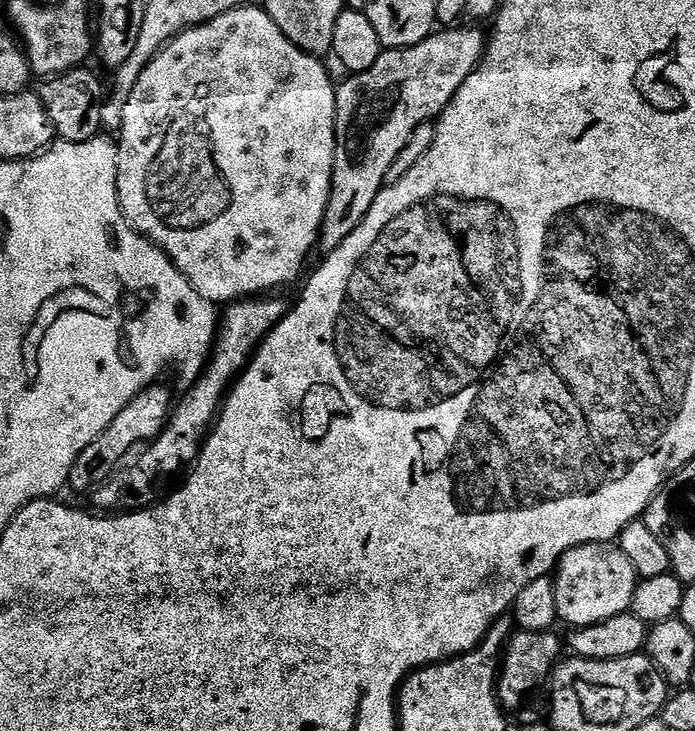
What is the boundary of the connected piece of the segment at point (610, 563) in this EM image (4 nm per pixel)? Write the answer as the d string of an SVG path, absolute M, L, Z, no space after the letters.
M615 543L579 544L560 557L554 569L558 617L572 628L594 626L629 611L638 577L630 558Z

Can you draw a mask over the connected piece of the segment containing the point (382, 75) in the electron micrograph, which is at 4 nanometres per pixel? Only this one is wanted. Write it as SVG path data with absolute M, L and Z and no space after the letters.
M448 26L443 30L433 31L422 42L409 48L390 48L381 51L378 62L370 70L349 75L348 80L339 81L336 89L336 157L332 171L332 193L326 206L324 221L320 227L318 248L321 253L333 252L366 218L374 198L378 198L380 189L385 187L390 166L394 158L410 142L410 134L418 130L420 124L435 121L445 106L458 94L462 82L480 65L486 47L485 33L476 28L465 26Z

